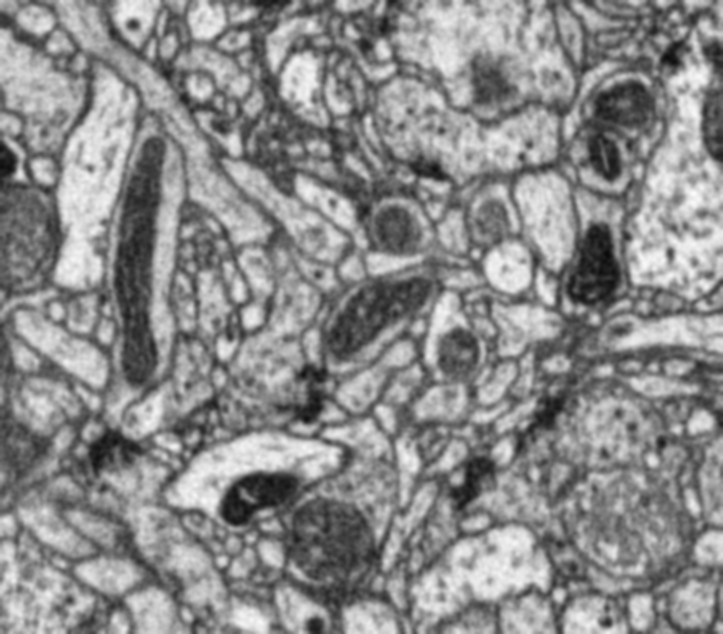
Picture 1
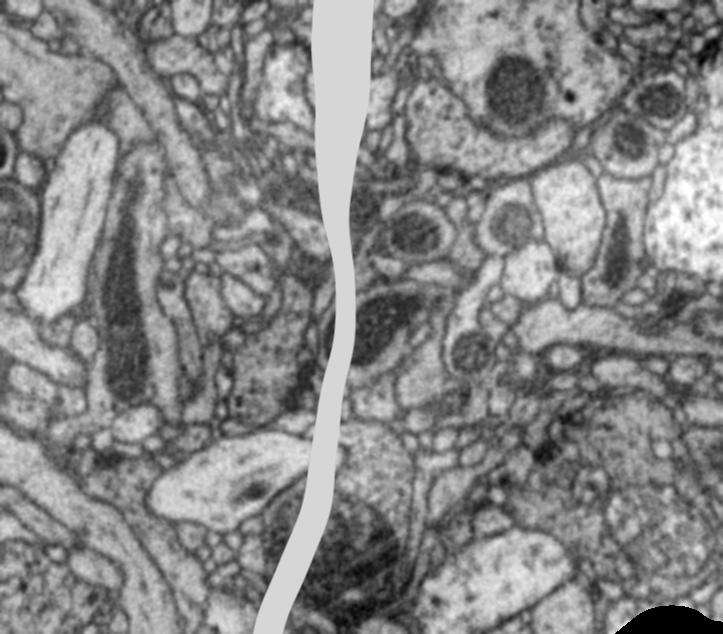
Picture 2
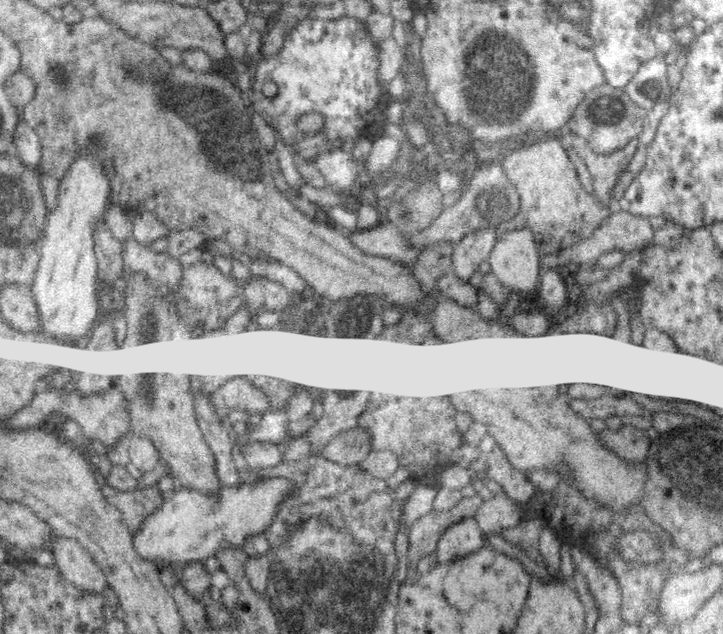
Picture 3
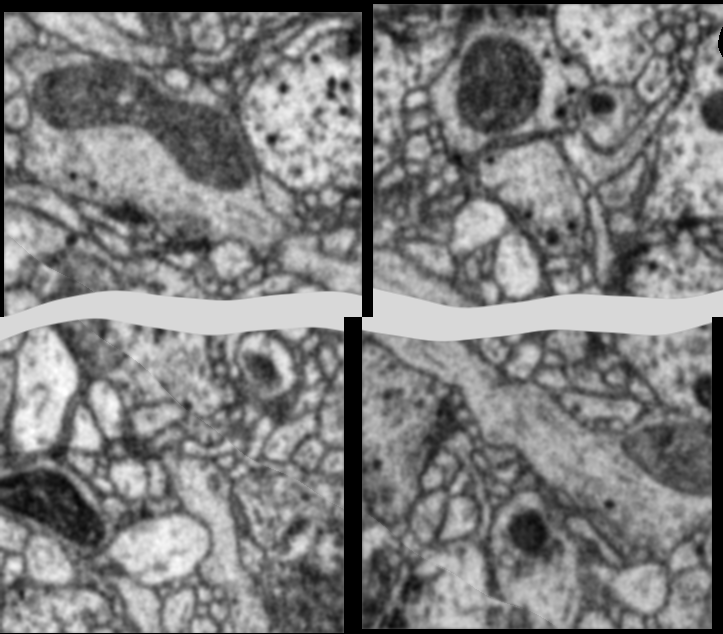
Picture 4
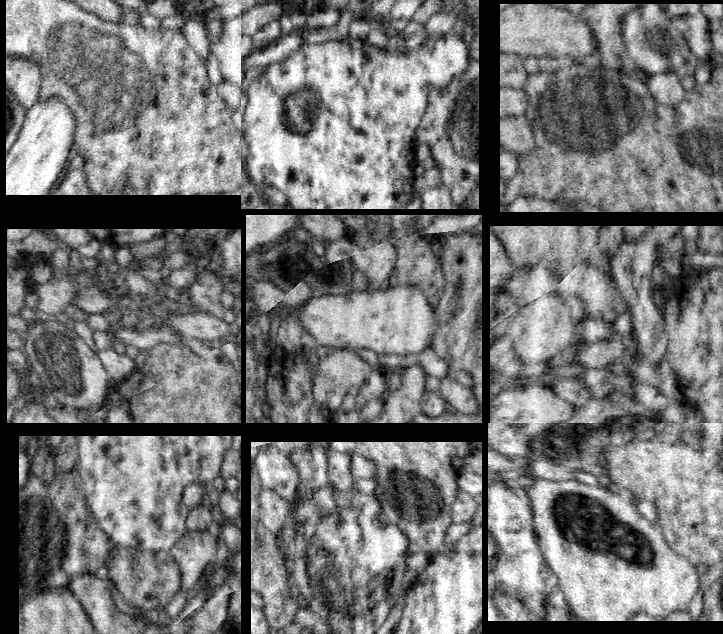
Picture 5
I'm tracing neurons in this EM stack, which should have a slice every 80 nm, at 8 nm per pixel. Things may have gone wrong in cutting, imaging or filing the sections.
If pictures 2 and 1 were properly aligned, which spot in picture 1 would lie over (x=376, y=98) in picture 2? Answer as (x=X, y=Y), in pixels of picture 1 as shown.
(x=344, y=89)

